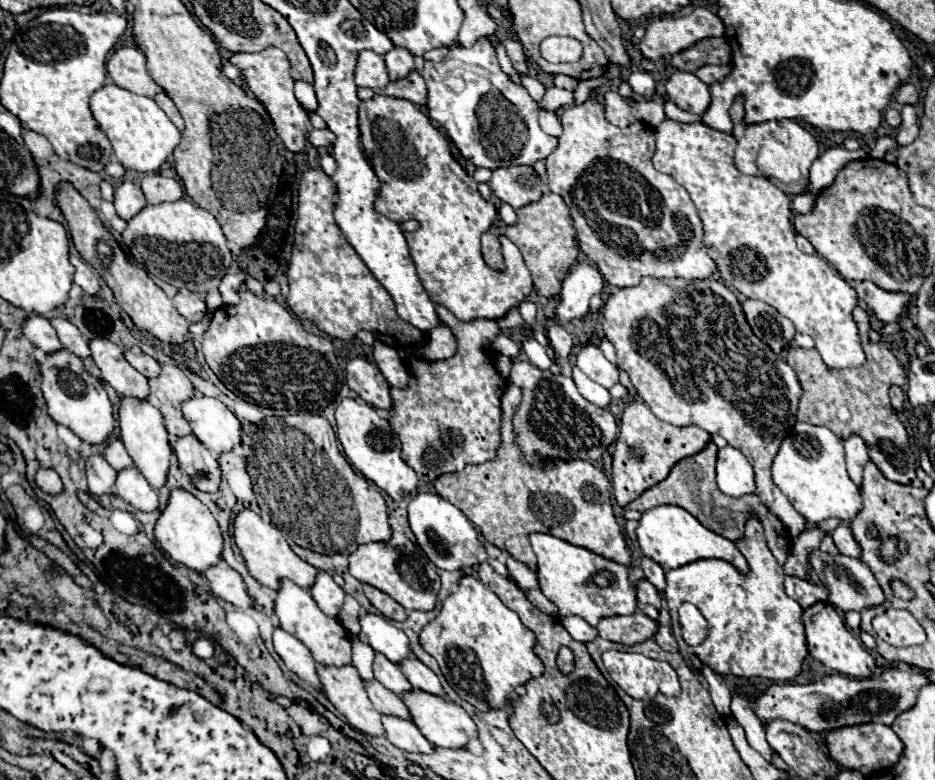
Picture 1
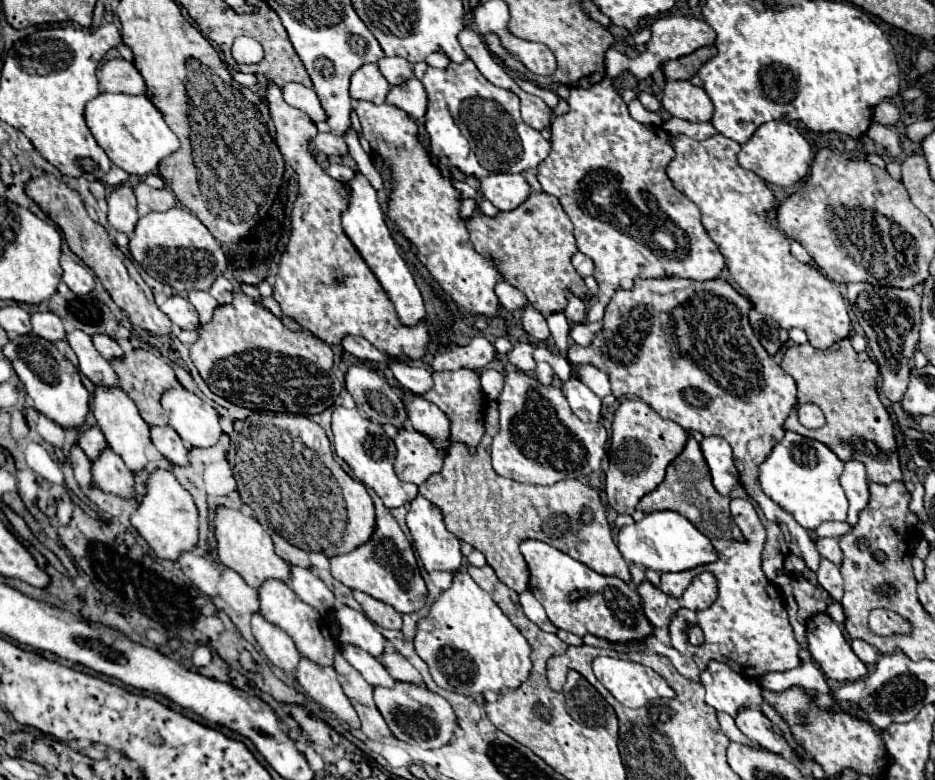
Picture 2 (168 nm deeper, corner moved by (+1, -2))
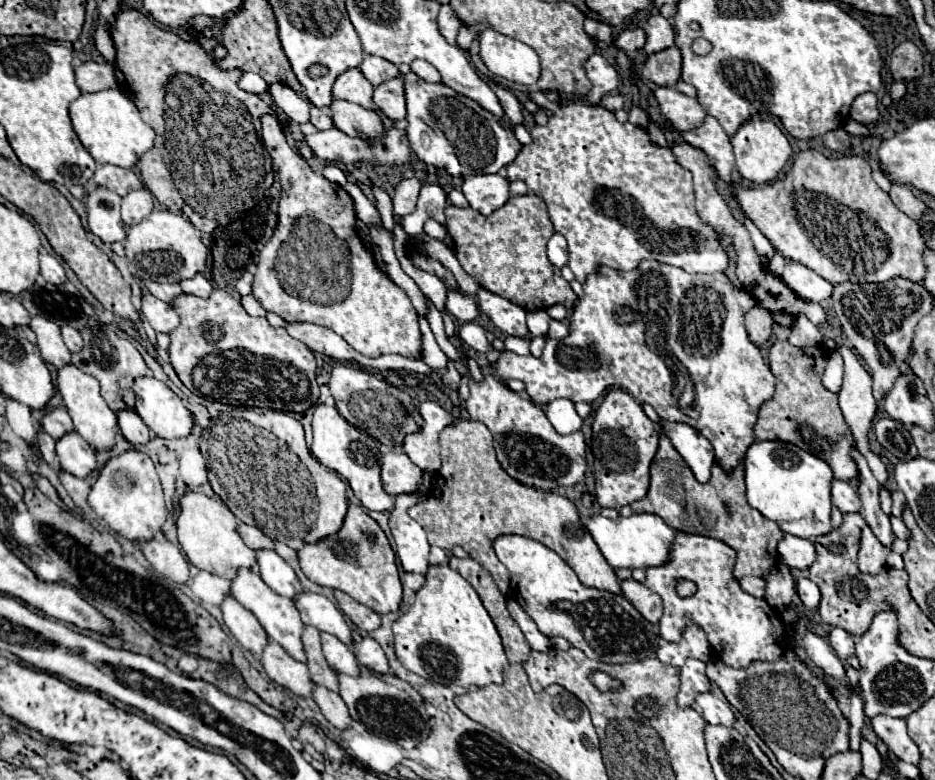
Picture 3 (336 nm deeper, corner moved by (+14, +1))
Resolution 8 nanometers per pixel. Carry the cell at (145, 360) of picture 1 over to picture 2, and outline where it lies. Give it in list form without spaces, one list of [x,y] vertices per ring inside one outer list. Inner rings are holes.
[[[95,334],[93,336],[93,342],[95,342],[95,348],[107,358],[107,360],[111,360],[111,358],[121,358],[125,352],[123,352],[123,348],[113,340],[113,338],[109,338],[109,336],[105,336],[105,334]]]

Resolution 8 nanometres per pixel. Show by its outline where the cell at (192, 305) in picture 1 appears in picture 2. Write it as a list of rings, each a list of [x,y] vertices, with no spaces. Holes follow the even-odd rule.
[[[183,296],[167,298],[165,304],[161,304],[161,310],[183,330],[195,330],[199,326],[199,314],[195,306],[191,306],[191,302],[187,302]]]

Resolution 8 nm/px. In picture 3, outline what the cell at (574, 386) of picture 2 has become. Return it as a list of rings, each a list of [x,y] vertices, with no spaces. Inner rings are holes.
[[[554,399],[544,407],[546,417],[550,419],[552,427],[560,433],[560,435],[568,435],[574,433],[582,427],[582,419],[578,417],[574,403],[568,399]]]

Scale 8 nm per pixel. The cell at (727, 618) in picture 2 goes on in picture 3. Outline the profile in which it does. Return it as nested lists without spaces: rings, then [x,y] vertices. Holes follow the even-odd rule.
[[[676,533],[668,561],[660,567],[648,567],[644,581],[644,585],[664,601],[664,615],[658,623],[660,637],[666,641],[678,641],[686,625],[698,623],[706,631],[716,655],[730,667],[742,669],[752,661],[776,661],[786,649],[786,627],[780,615],[764,599],[756,599],[740,589],[738,581],[732,577],[734,563],[736,551],[726,543],[704,535]],[[678,579],[692,581],[696,593],[680,597],[676,593]]]

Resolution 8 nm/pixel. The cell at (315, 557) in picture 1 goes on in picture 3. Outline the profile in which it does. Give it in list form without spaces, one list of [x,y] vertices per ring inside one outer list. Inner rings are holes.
[[[238,523],[238,535],[254,551],[256,549],[274,549],[272,539],[266,537],[258,527],[252,527],[252,525],[246,525],[246,523]]]

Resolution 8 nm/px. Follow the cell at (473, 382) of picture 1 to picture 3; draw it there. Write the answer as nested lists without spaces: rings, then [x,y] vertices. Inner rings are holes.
[[[394,449],[382,457],[382,487],[388,495],[416,493],[422,483],[422,471],[412,465],[402,449]]]

